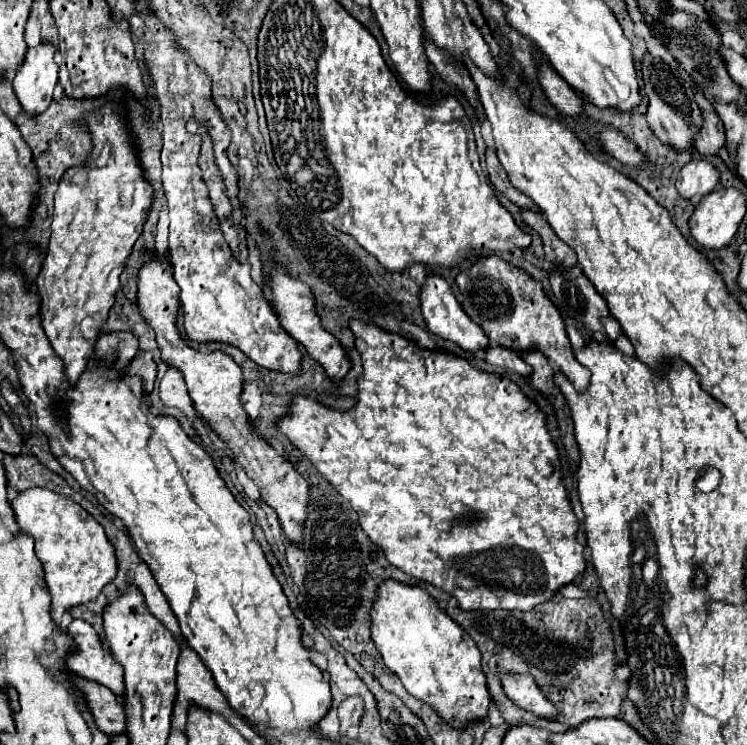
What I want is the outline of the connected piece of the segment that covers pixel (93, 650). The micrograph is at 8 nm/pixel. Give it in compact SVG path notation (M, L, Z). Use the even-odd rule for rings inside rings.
M73 620L67 632L75 638L77 652L69 656L69 670L79 678L107 686L115 696L123 698L125 682L121 664L103 648L97 632L85 620Z

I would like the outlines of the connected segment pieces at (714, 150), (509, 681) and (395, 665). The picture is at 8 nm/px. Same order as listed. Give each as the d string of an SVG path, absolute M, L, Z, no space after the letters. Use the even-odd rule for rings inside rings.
M701 110L703 124L701 130L693 136L695 148L709 156L709 154L719 154L719 148L725 146L725 132L723 132L723 122L717 118L715 110Z
M501 674L501 686L509 700L515 702L515 706L539 716L539 718L555 718L559 714L559 708L549 702L549 698L541 692L533 676L523 674Z
M389 578L379 584L369 616L375 648L409 694L433 706L453 728L467 728L477 718L487 716L491 696L481 670L481 654L469 634L449 618L427 590Z

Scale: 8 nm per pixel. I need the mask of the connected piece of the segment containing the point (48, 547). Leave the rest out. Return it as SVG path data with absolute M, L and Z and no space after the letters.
M29 488L19 492L11 506L21 530L35 538L35 554L43 564L45 580L53 596L53 618L57 627L62 629L60 622L65 611L95 600L103 586L115 578L115 550L109 544L103 526L67 496L55 494L47 488Z

